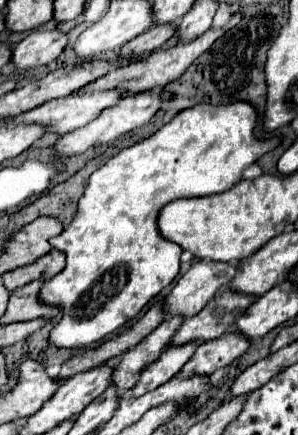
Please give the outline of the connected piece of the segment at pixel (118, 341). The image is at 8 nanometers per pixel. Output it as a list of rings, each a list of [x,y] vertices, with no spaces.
[[[156,302],[148,308],[148,312],[130,328],[118,332],[116,336],[112,336],[110,340],[106,340],[102,346],[98,346],[96,350],[88,350],[82,356],[74,356],[68,362],[62,364],[62,370],[58,374],[60,380],[66,380],[78,372],[84,372],[86,368],[94,368],[98,364],[104,364],[110,358],[116,358],[120,354],[124,354],[126,350],[132,350],[138,342],[142,342],[154,328],[158,328],[158,324],[162,324],[164,320],[164,306],[162,302]]]

